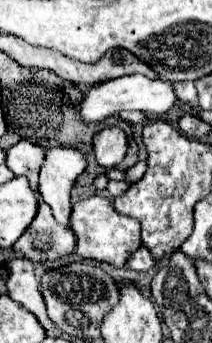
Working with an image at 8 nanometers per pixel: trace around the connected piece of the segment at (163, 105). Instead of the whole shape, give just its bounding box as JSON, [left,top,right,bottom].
[80,74,176,122]

